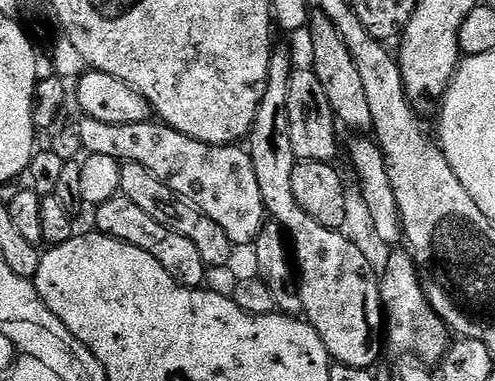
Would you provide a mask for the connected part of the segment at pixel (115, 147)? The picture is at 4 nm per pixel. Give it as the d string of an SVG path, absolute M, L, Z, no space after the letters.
M89 117L81 118L77 124L77 136L86 148L84 151L90 156L107 154L107 158L115 158L122 164L138 164L143 166L143 170L151 170L151 174L155 174L155 178L159 178L159 182L163 182L163 186L167 186L167 190L171 190L171 194L175 194L181 204L187 205L191 211L198 212L203 218L211 218L215 226L221 226L223 234L227 234L234 246L256 245L261 231L265 229L267 213L263 194L259 194L259 182L255 182L255 166L244 147L203 144L179 134L166 124L149 120L138 124L111 126L105 122L95 122Z

